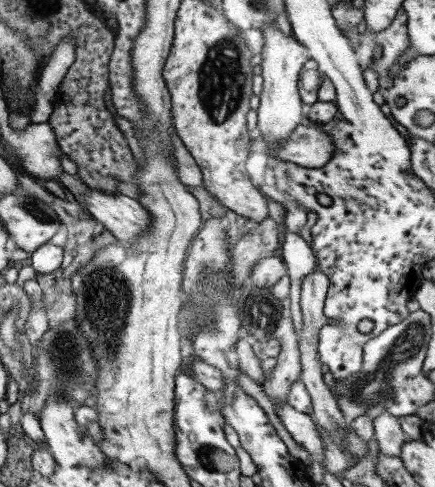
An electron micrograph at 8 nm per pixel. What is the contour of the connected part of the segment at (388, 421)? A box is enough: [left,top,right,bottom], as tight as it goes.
[373,411,407,457]

